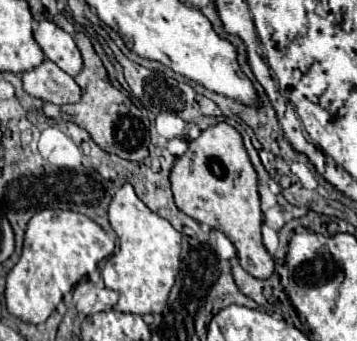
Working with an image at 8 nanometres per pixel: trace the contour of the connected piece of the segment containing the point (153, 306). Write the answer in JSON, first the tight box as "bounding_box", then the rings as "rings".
{"bounding_box":[101,183,181,316],"rings":[[[125,183],[113,195],[109,205],[109,223],[119,237],[119,253],[105,261],[101,275],[105,287],[119,293],[115,309],[141,316],[145,313],[161,313],[180,268],[181,233],[173,229],[169,221],[149,211],[129,183]]]}

